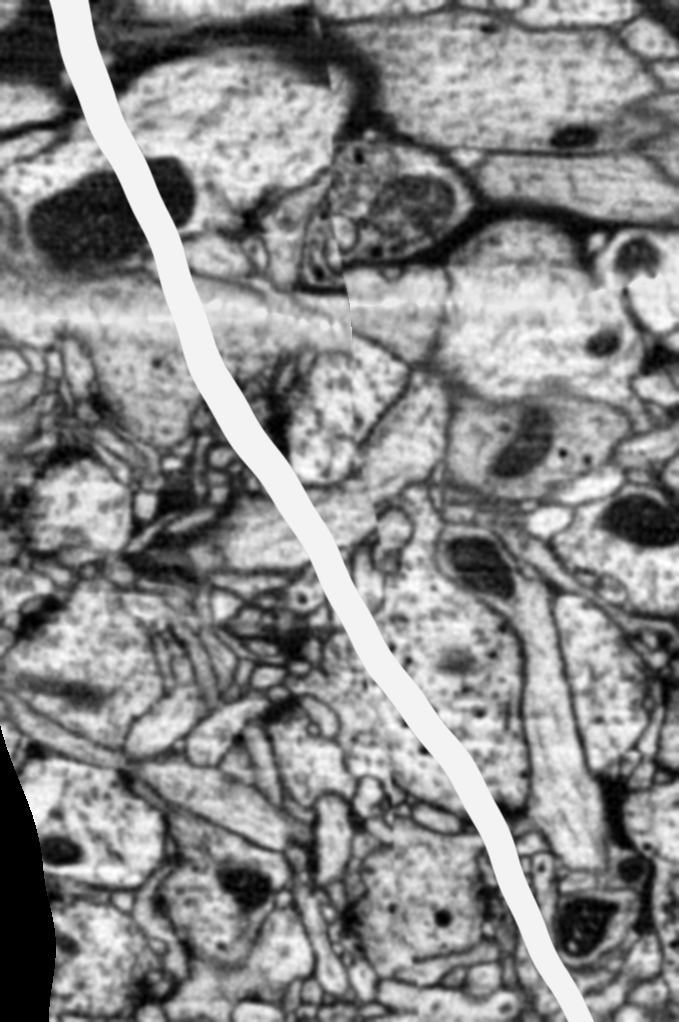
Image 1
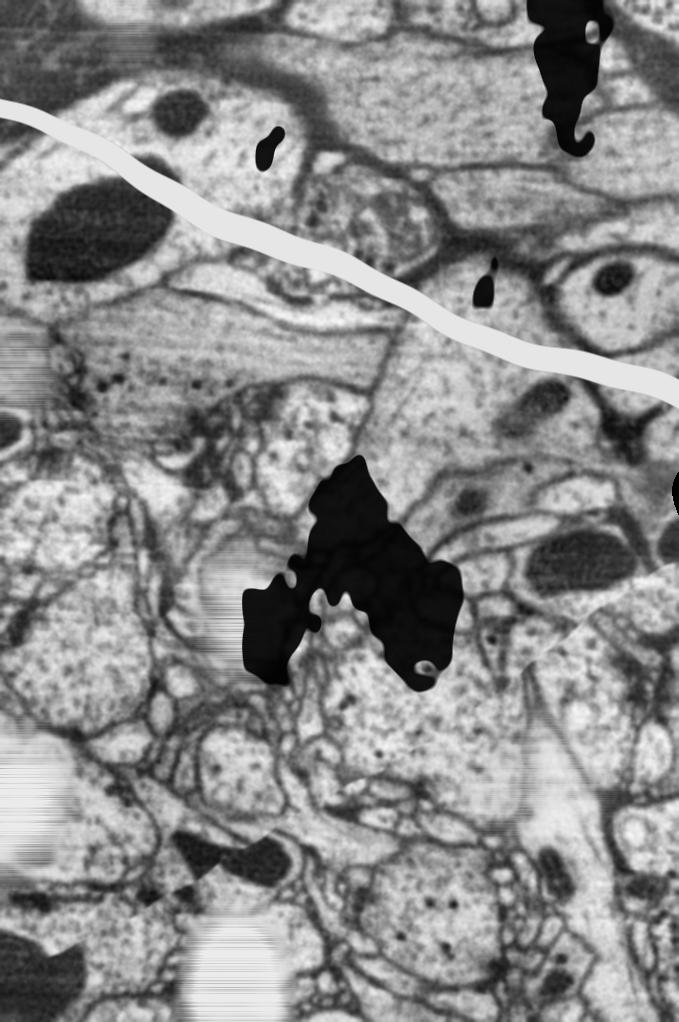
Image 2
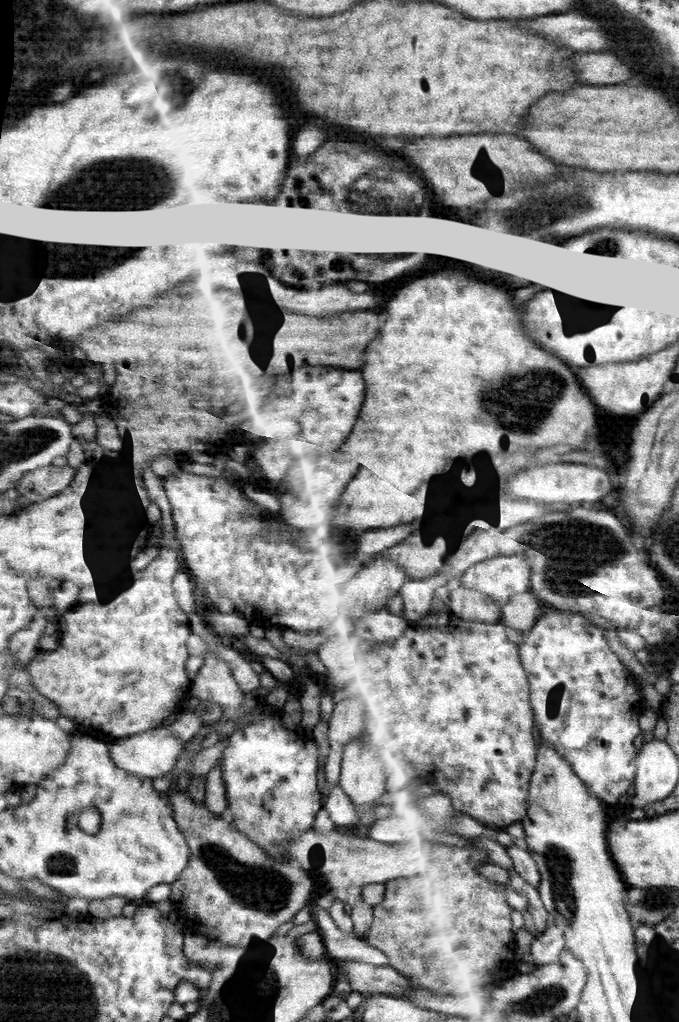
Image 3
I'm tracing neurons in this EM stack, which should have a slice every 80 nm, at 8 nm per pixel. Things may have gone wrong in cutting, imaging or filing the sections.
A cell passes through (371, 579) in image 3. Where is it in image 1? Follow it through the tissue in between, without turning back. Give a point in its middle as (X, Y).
(390, 532)

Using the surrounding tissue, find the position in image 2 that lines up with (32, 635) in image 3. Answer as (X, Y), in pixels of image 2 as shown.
(0, 631)

